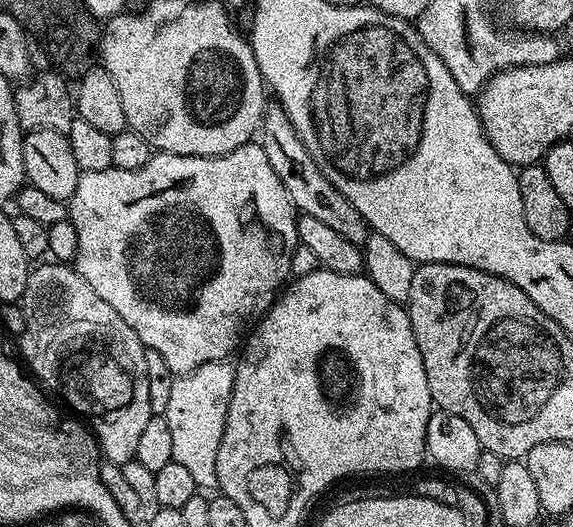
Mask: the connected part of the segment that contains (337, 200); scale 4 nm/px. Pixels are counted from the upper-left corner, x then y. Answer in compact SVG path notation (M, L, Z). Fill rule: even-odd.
M280 103L266 104L263 118L264 133L263 144L267 151L267 159L271 159L275 175L279 175L283 187L287 187L287 195L292 199L294 209L311 215L314 219L320 219L326 227L333 228L348 242L364 246L371 232L368 223L363 219L363 215L359 215L359 211L355 211L355 207L351 207L351 203L347 203L347 199L335 187L335 183L331 183L331 179L327 179L323 171L319 171L315 159L311 159L307 147L303 147L303 139L299 139L295 127L291 125L291 119L287 119Z

